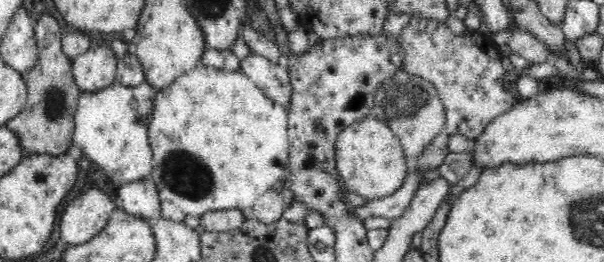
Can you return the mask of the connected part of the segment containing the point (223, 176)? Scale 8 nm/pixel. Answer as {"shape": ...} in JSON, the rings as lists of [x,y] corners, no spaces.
{"shape":[[[199,64],[197,68],[188,71],[182,76],[173,79],[165,88],[158,90],[154,97],[154,105],[147,121],[147,134],[151,145],[153,167],[151,179],[159,191],[159,198],[162,202],[172,202],[178,210],[185,215],[200,217],[202,214],[223,211],[223,210],[244,210],[253,208],[254,202],[265,191],[272,190],[272,187],[284,177],[284,169],[289,163],[289,135],[287,132],[287,113],[259,88],[252,79],[239,71],[222,71],[214,67],[204,67]]]}

